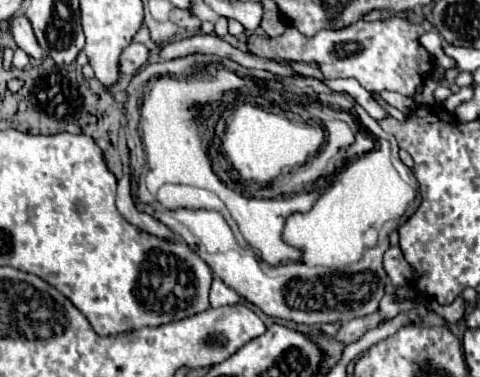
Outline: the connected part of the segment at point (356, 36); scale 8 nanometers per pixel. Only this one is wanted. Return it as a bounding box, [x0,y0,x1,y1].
[248,17,432,95]

